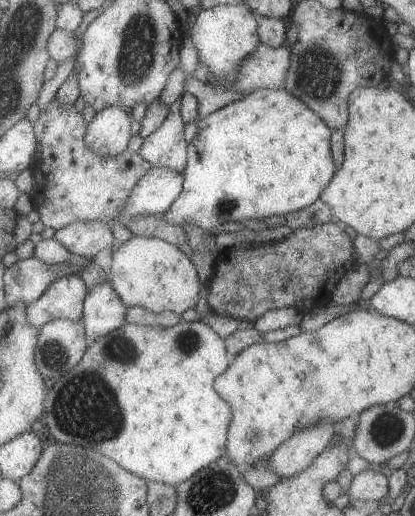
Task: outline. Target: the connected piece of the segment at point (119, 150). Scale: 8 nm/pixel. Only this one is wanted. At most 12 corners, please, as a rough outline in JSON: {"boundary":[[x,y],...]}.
{"boundary":[[107,108],[90,123],[88,144],[120,156],[134,136],[132,114]]}

